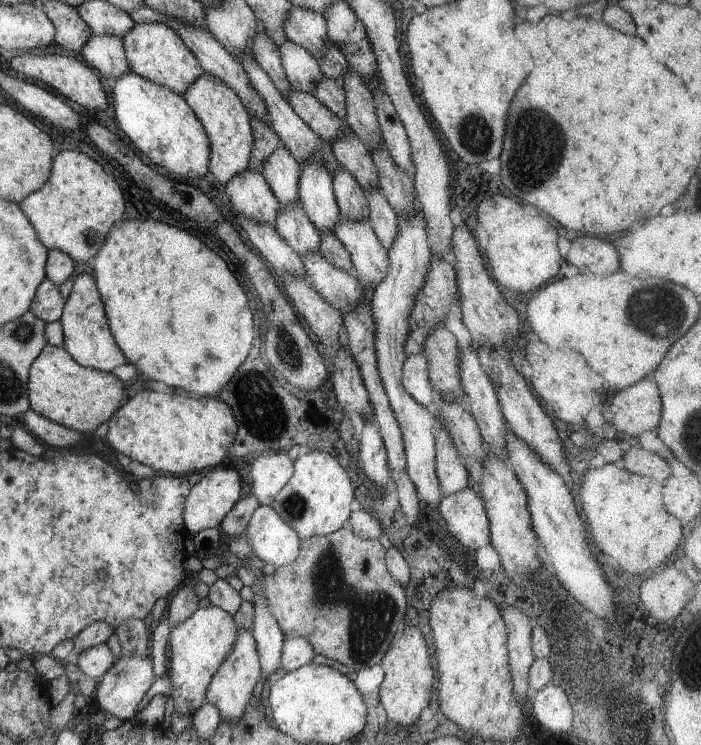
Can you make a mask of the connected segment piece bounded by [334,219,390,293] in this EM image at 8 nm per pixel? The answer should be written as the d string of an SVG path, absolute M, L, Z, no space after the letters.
M340 219L334 233L350 253L353 272L358 282L364 288L370 288L368 293L372 293L388 274L390 262L387 250L380 244L370 223L367 220L352 222Z

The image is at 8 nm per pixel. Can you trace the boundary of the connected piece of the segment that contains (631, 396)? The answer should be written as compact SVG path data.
M648 377L617 392L610 400L613 414L612 434L636 440L646 431L654 431L661 419L658 385Z

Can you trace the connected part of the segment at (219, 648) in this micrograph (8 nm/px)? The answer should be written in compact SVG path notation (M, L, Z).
M212 605L198 607L188 620L172 628L169 632L170 669L167 669L166 677L172 685L172 692L168 696L174 701L174 712L194 716L200 706L206 704L208 685L220 664L228 658L232 646L236 644L238 631L233 615Z

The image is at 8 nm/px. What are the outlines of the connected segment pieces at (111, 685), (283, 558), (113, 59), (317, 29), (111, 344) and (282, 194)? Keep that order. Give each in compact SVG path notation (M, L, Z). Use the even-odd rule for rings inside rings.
M120 655L117 661L110 666L110 670L99 679L93 701L108 716L115 716L121 721L134 719L137 715L136 706L142 702L144 694L150 690L150 686L156 680L152 659Z
M271 506L254 510L246 526L246 536L254 556L276 569L298 558L301 540Z
M94 36L84 44L82 58L106 78L122 78L131 72L123 42L117 36Z
M290 8L284 22L284 34L288 41L302 46L316 60L324 54L326 44L331 43L323 14L306 8Z
M82 273L74 280L72 293L65 301L60 324L64 335L62 346L78 364L111 373L116 366L127 363L126 356L118 348L108 328L104 302L92 274Z
M282 145L270 158L266 158L261 173L281 208L294 206L296 202L300 202L298 196L300 172L302 172L302 165L294 160L292 154Z

